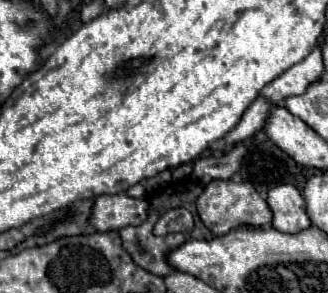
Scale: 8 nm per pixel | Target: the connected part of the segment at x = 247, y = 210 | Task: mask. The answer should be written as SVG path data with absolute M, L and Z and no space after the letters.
M213 180L203 194L197 198L197 212L203 224L215 234L227 234L229 230L237 226L253 226L263 228L271 224L271 210L267 202L255 192L255 188L249 182L233 182L233 180Z

